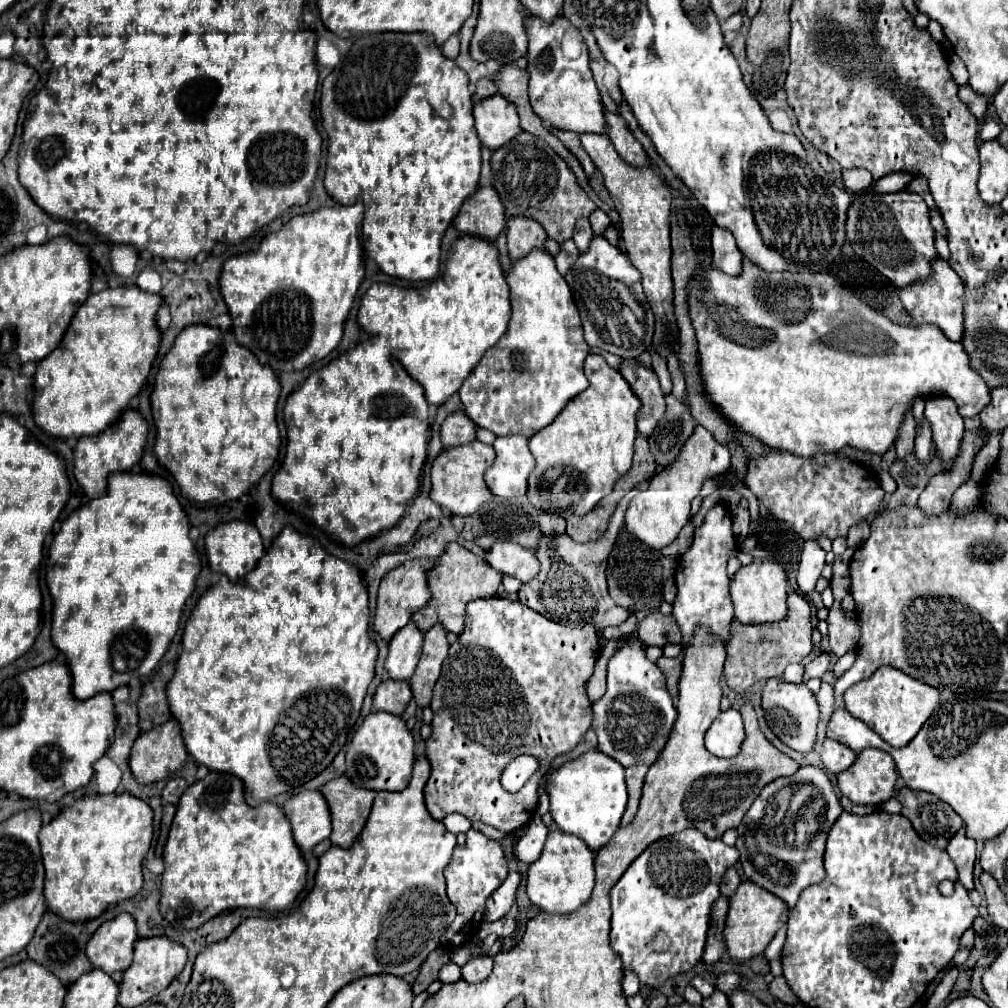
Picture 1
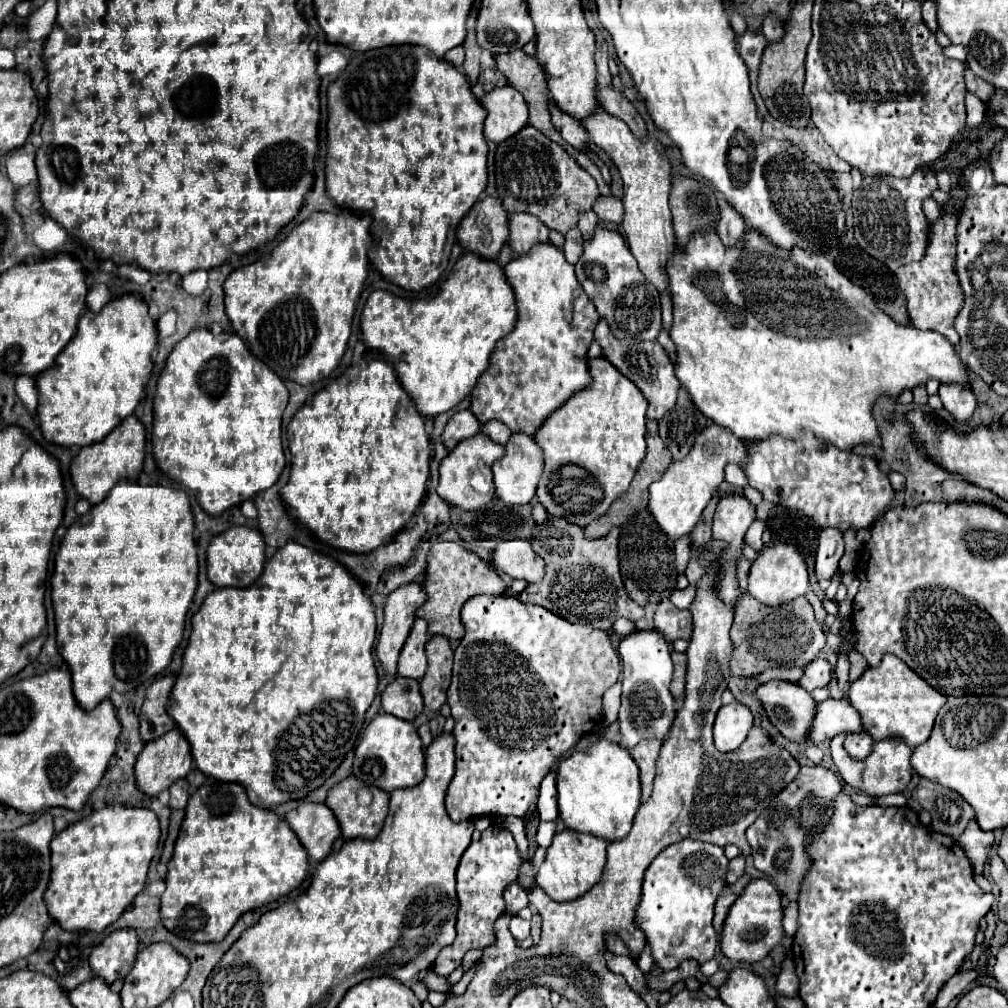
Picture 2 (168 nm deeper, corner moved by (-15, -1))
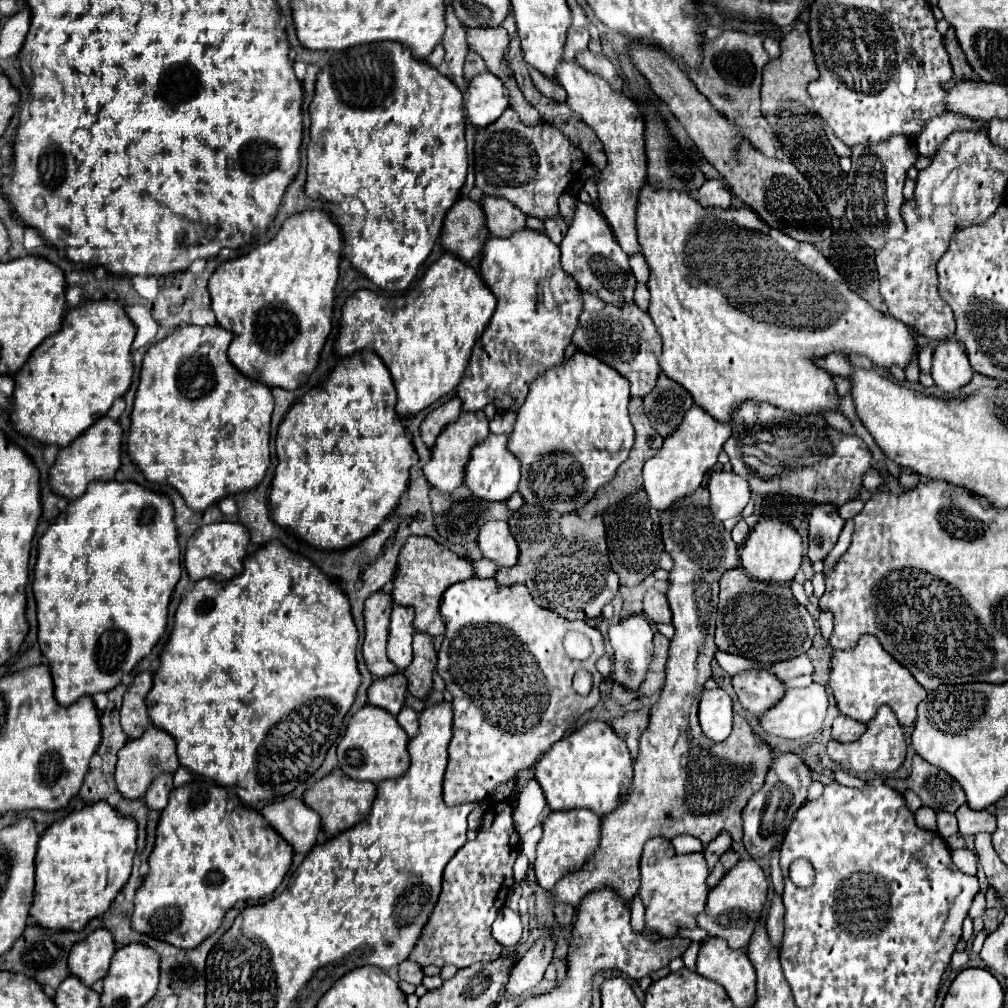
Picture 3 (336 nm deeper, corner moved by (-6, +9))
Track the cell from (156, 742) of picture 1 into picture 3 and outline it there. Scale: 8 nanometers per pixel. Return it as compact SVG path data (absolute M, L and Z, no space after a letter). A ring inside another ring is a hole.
M150 726L140 738L128 742L122 752L118 752L118 764L116 764L116 788L122 796L126 798L142 798L146 794L146 788L152 784L152 780L160 772L176 772L180 766L178 756L176 756L176 742L174 738L156 728Z

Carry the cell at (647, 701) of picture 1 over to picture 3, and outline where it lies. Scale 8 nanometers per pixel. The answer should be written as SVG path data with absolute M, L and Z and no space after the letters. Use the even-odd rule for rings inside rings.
M636 614L610 626L608 638L614 648L614 682L636 694L654 654L652 628L642 614Z

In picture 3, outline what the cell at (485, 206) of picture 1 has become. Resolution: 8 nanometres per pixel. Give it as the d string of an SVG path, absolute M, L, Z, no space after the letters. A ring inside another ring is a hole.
M462 196L446 214L440 240L448 252L454 252L460 260L470 262L482 252L488 234L482 204Z

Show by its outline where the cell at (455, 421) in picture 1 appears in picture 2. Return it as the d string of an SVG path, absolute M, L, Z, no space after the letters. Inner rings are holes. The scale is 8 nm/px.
M461 410L451 416L443 430L443 444L447 450L453 450L461 440L471 438L481 428L479 420L471 414L471 410Z

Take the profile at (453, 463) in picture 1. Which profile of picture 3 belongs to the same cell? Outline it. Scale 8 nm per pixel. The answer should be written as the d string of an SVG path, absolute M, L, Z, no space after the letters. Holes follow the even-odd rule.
M462 412L462 416L446 426L438 436L432 448L432 458L424 466L424 478L440 492L454 492L454 488L460 488L464 484L462 476L466 476L466 462L470 462L470 452L474 444L486 440L488 434L488 418L484 416L484 412Z

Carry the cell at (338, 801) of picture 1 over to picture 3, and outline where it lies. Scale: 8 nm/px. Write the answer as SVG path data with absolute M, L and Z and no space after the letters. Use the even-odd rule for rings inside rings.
M340 768L332 770L328 776L318 780L314 786L310 786L304 792L306 804L320 814L322 828L326 830L328 836L336 836L336 834L352 828L360 820L364 820L370 814L374 796L376 796L376 784L360 782L360 780L350 780L350 776L346 776Z

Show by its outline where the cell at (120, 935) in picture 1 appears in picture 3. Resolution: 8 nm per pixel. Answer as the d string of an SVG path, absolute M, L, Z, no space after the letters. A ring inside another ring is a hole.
M98 928L70 950L70 972L84 984L92 986L96 980L106 976L114 952L114 938L106 932L106 928Z

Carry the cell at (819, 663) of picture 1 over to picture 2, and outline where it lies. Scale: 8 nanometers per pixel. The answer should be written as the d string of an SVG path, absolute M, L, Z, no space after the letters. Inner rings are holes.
M813 660L803 668L803 676L797 682L801 688L805 688L807 692L813 692L815 688L823 688L829 684L831 678L831 664L827 660Z

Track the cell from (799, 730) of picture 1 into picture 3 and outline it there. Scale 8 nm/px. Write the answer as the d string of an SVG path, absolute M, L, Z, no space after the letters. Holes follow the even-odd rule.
M768 670L740 672L732 678L732 686L740 704L754 716L768 712L774 704L778 704L778 700L782 700L782 692L786 692L784 682Z

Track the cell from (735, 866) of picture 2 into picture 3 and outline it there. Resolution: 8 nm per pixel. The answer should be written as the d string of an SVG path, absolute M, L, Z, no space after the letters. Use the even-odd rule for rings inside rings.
M722 832L722 834L720 834L716 840L712 840L710 844L706 844L704 854L706 854L708 866L710 866L710 868L714 868L714 866L718 864L720 856L722 856L722 854L726 854L730 848L732 848L732 840L730 840L730 836L728 836L726 832Z

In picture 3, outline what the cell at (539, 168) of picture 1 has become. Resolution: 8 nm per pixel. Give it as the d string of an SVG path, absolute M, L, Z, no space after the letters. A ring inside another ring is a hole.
M508 108L494 124L478 130L476 144L474 144L474 172L476 172L476 186L484 192L484 196L498 196L510 200L518 206L524 214L536 216L540 220L558 216L558 198L564 190L574 186L574 180L580 172L580 166L586 166L586 158L580 148L572 146L570 140L554 126L524 126L518 114Z

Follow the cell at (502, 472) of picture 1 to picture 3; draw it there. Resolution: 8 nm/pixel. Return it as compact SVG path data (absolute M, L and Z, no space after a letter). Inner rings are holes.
M490 434L482 444L476 444L470 456L470 462L466 466L466 478L464 484L482 500L490 502L504 502L508 500L516 490L518 490L518 480L520 480L520 464L516 456L506 448L508 436L506 434Z

